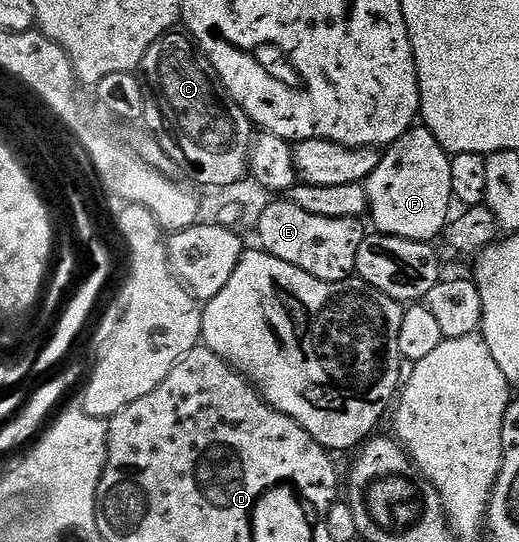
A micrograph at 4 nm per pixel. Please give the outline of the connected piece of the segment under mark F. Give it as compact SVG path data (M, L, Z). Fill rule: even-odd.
M415 125L400 136L395 143L385 148L379 158L376 169L364 180L366 196L368 197L368 219L374 222L373 230L379 235L391 235L401 239L411 239L417 243L430 243L441 236L451 218L450 203L454 199L452 193L451 156L436 141L436 137L425 125Z

